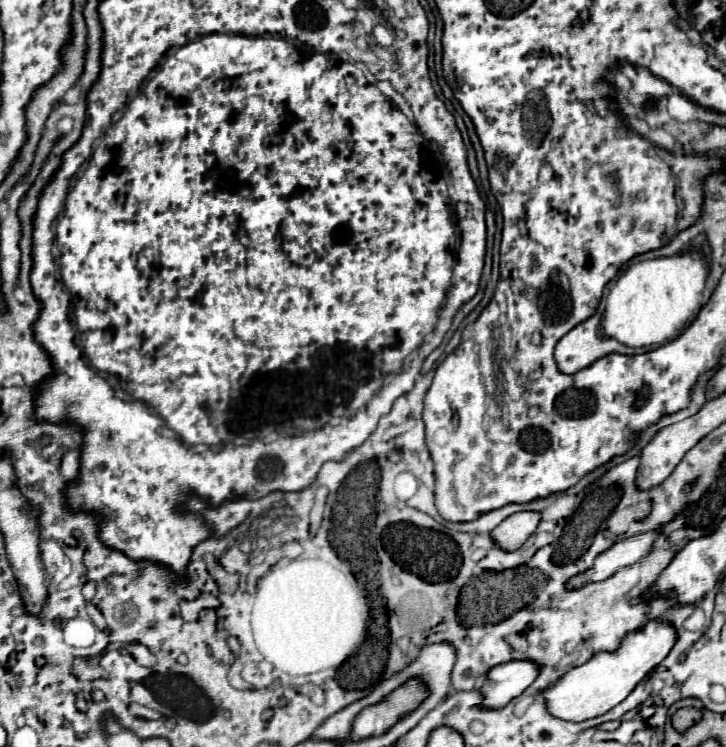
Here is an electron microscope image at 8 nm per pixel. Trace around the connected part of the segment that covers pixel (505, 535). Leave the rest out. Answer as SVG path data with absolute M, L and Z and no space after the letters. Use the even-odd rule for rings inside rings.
M518 512L518 514L512 514L500 526L496 526L492 530L492 538L496 540L496 544L500 548L516 550L536 530L540 520L542 520L542 512Z

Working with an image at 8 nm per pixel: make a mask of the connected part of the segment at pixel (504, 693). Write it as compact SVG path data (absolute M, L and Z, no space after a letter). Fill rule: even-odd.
M512 660L512 662L500 664L500 666L492 668L486 674L486 680L484 682L480 682L482 702L484 702L486 708L502 708L510 700L514 700L516 696L520 696L536 678L538 678L538 664L534 664L532 660Z

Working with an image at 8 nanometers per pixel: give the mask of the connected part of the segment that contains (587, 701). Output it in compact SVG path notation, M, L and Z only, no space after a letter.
M648 620L642 628L628 632L622 644L614 652L598 652L586 664L566 672L556 684L542 692L546 710L550 716L564 722L582 722L596 718L618 706L628 694L670 654L678 640L678 632L672 622Z

